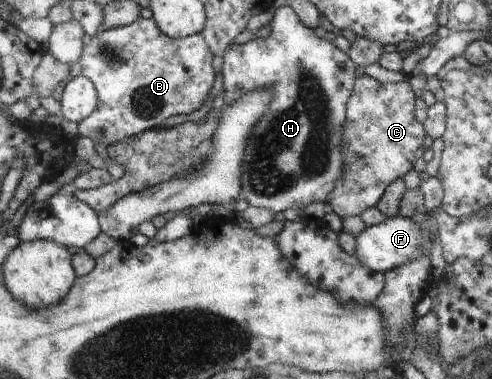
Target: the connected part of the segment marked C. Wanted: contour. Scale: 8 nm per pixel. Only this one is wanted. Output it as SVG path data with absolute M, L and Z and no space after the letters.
M366 74L356 78L343 130L343 177L326 200L328 210L340 217L360 215L375 206L389 184L412 169L427 135L414 117L414 101L407 80L382 84Z

